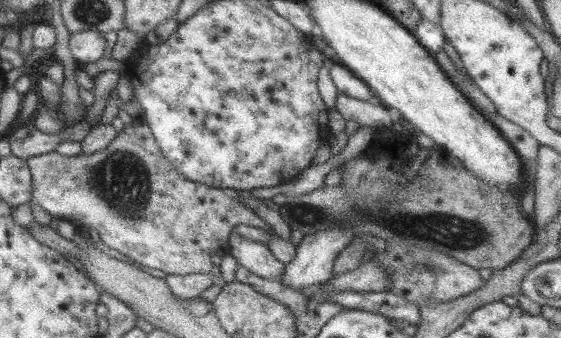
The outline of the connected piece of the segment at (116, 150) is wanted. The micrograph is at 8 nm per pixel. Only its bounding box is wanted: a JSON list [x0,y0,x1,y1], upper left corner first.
[25,118,275,283]

